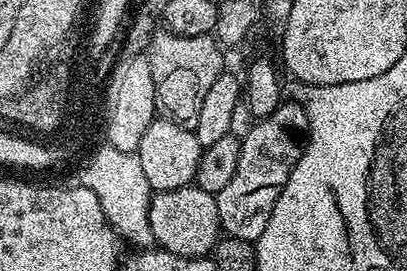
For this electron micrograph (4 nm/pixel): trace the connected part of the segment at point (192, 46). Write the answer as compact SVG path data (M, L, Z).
M169 31L155 32L150 39L148 56L152 67L152 83L156 83L159 110L169 120L189 126L200 115L204 95L224 71L223 50L213 36L185 37Z

